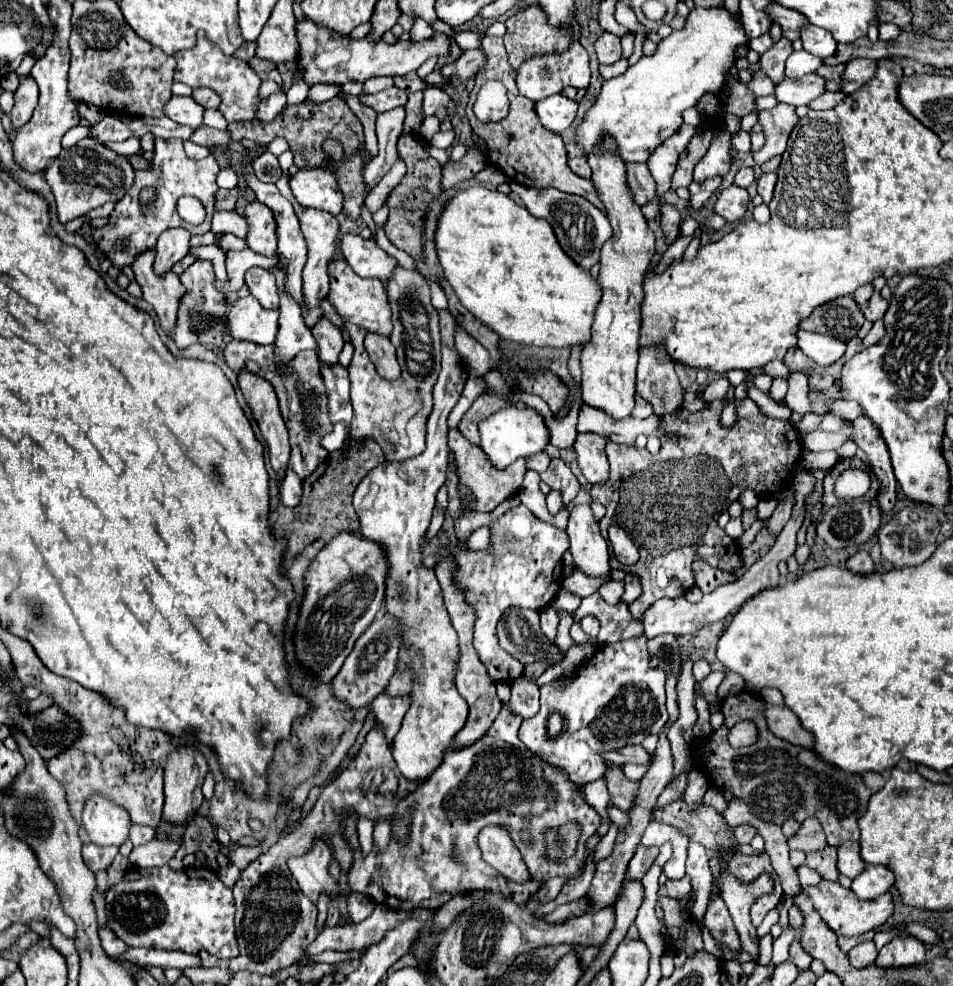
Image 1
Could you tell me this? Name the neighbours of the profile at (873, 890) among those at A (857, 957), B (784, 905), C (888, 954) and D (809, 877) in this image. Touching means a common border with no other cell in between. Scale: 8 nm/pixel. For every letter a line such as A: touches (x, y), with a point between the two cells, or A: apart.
A: apart
B: apart
C: apart
D: apart

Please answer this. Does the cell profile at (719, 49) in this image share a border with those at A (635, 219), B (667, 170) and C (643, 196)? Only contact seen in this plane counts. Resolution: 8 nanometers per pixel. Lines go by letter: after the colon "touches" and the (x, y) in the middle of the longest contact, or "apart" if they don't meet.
A: touches (619, 157)
B: touches (663, 142)
C: touches (636, 161)

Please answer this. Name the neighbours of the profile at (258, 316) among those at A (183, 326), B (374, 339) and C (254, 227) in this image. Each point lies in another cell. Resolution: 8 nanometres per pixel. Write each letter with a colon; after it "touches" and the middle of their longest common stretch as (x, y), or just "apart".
A: touches (226, 324)
B: apart
C: apart

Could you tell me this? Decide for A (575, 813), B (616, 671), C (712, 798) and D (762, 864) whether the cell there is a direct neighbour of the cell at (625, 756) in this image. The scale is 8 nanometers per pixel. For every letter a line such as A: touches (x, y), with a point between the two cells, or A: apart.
A: apart
B: touches (616, 748)
C: apart
D: apart

